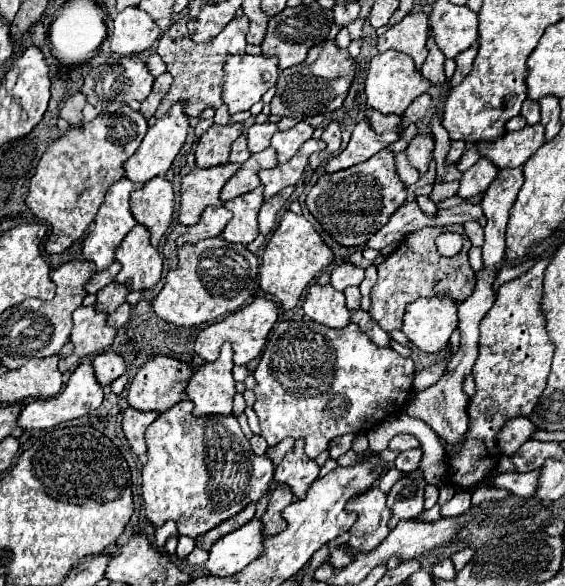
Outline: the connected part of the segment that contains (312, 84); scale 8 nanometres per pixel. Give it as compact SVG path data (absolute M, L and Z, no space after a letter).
M332 40L320 42L310 50L308 58L302 64L280 72L280 78L276 82L276 94L270 102L270 110L276 116L288 116L296 120L306 120L316 114L334 112L342 106L348 88L354 80L354 72L356 66L348 50L340 50Z

